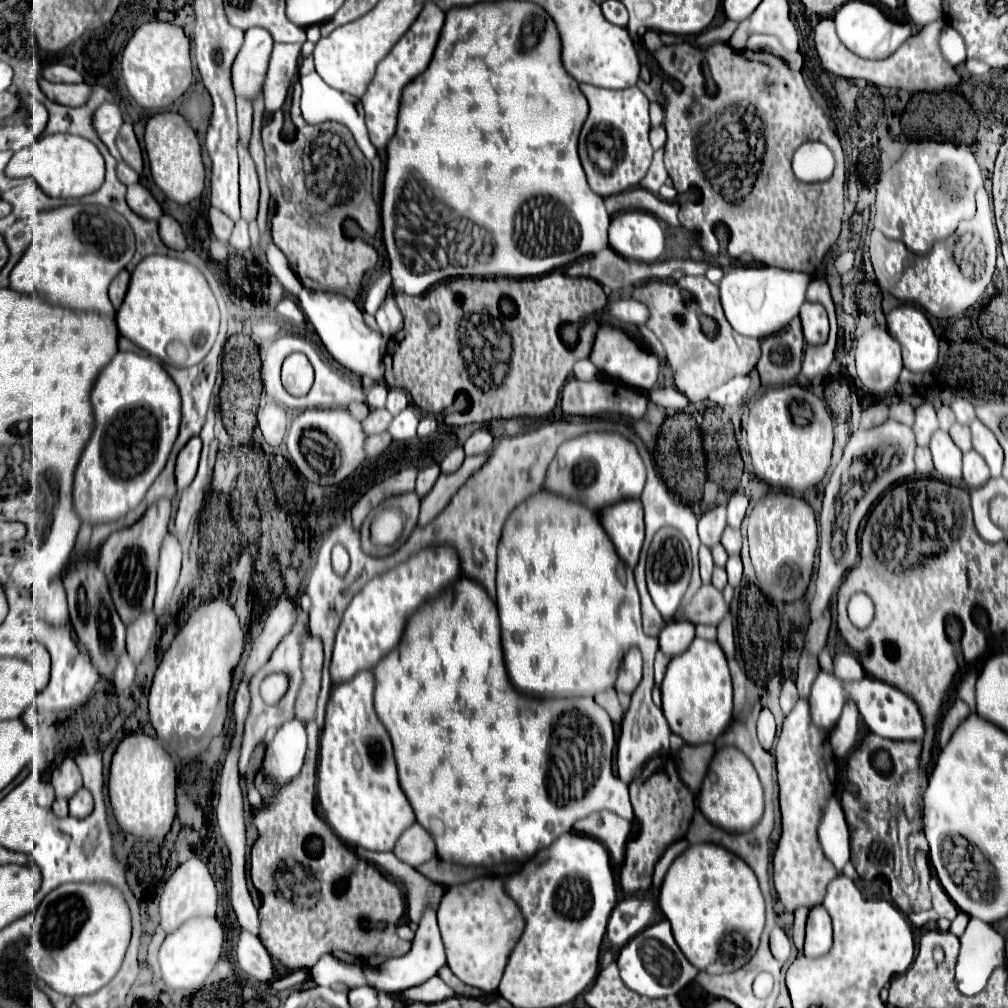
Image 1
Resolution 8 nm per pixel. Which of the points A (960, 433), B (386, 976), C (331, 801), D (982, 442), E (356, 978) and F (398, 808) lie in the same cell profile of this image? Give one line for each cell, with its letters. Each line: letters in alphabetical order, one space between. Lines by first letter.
A
B
C F
D
E

